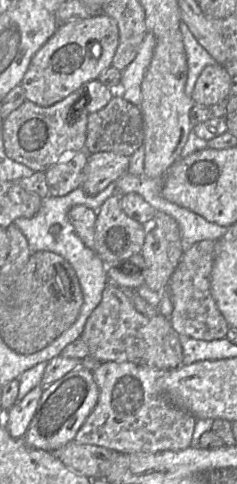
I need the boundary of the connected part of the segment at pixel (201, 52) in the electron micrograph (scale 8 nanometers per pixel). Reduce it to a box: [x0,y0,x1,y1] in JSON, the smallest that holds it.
[180,20,216,97]

